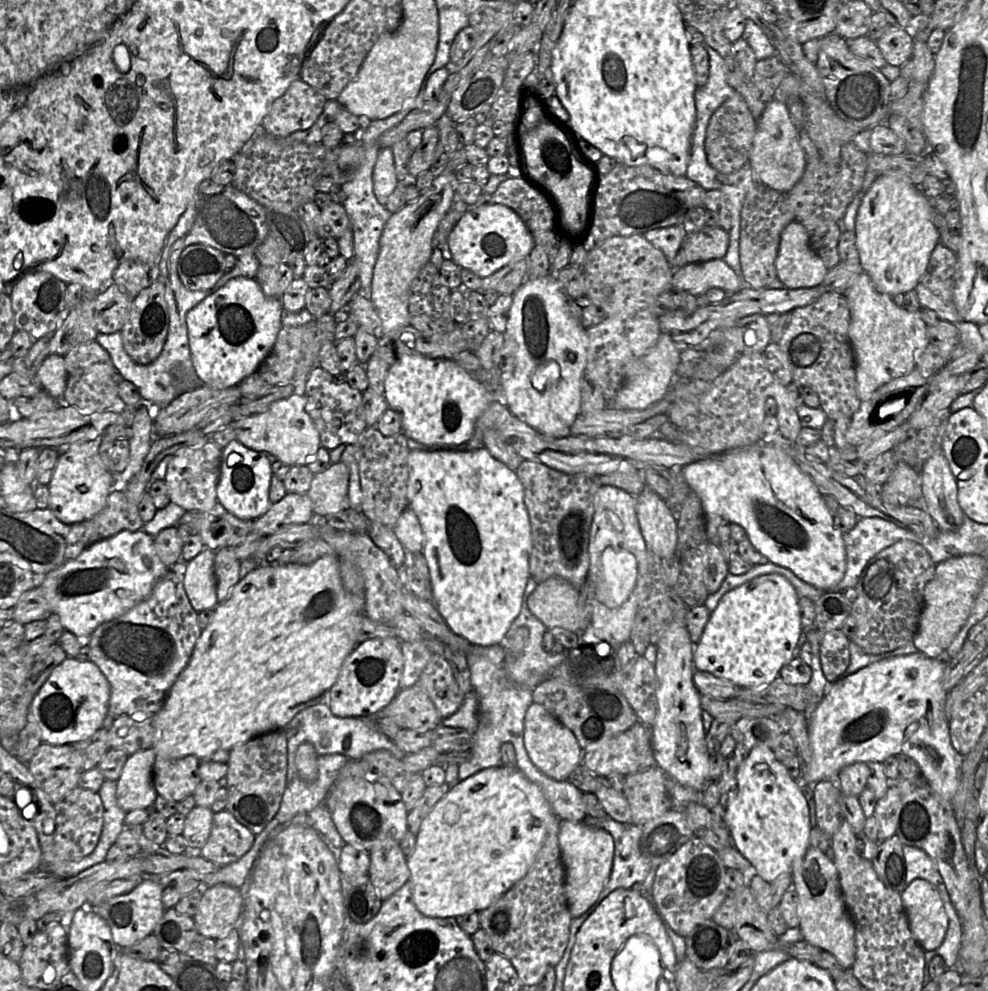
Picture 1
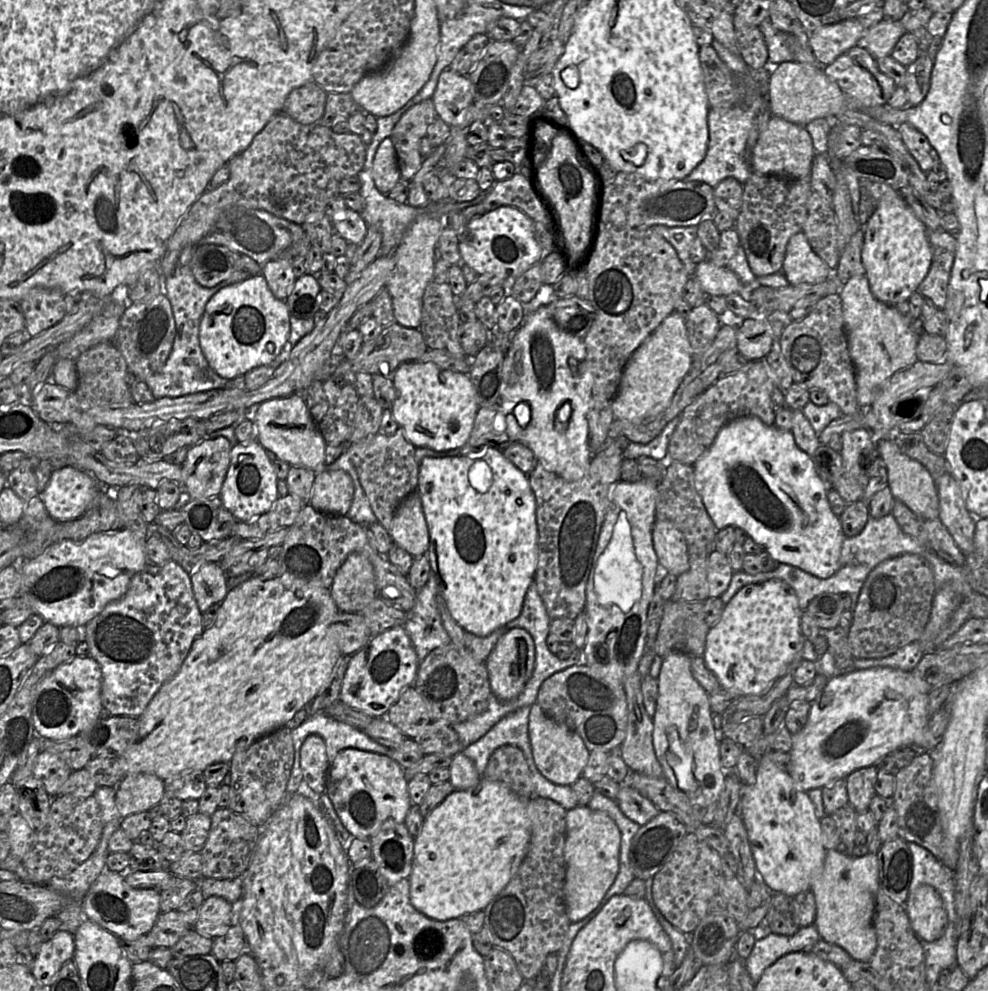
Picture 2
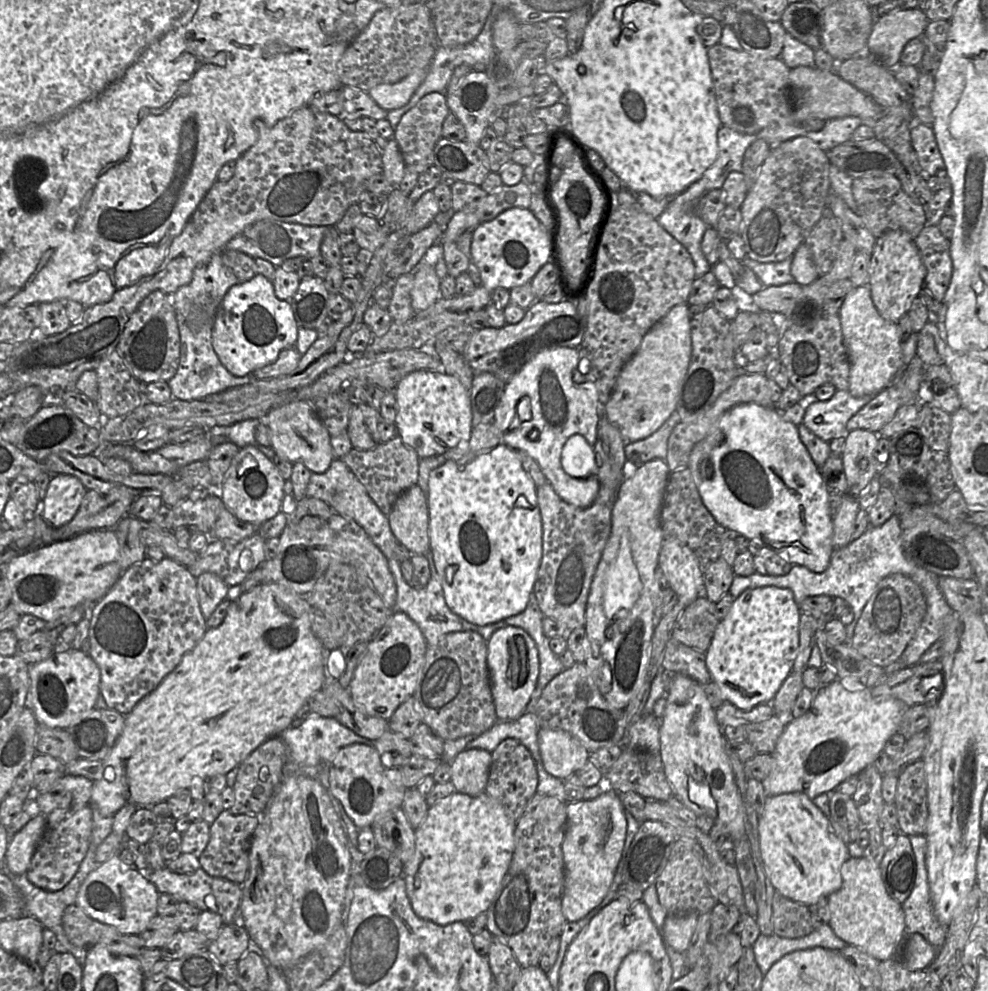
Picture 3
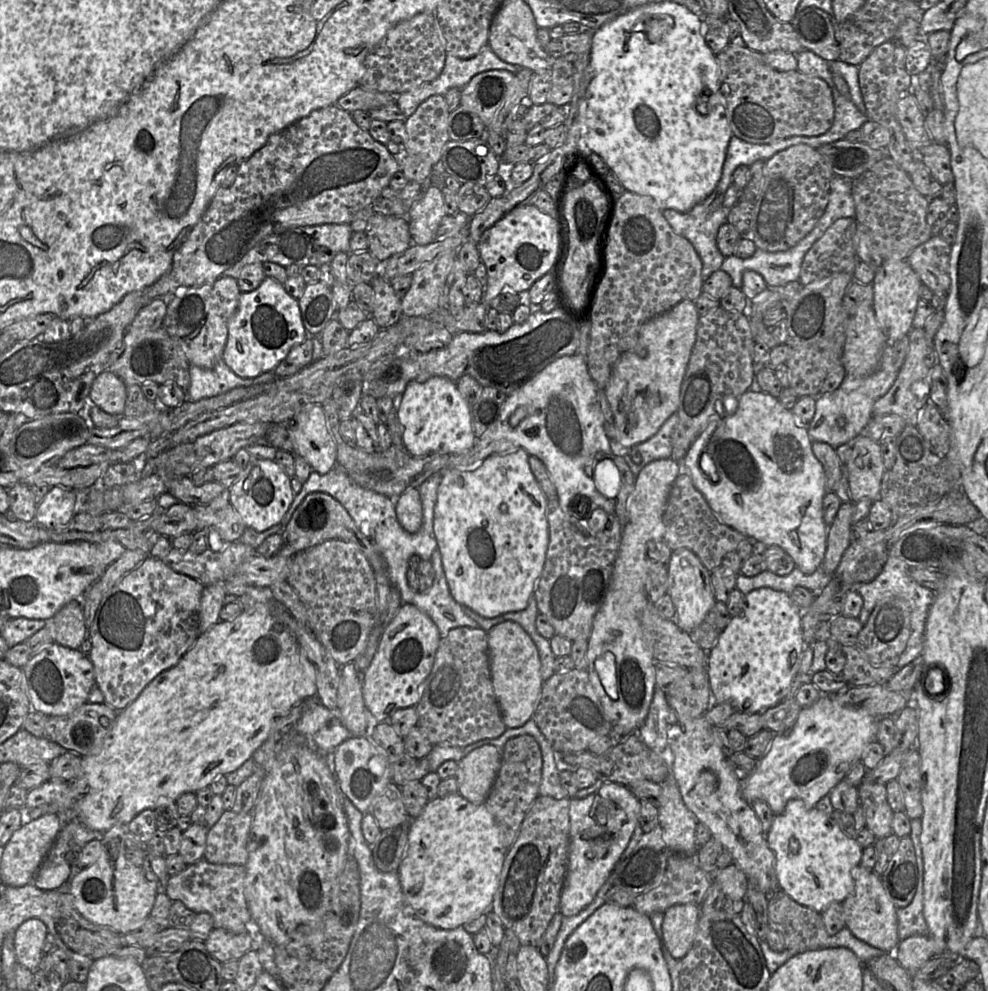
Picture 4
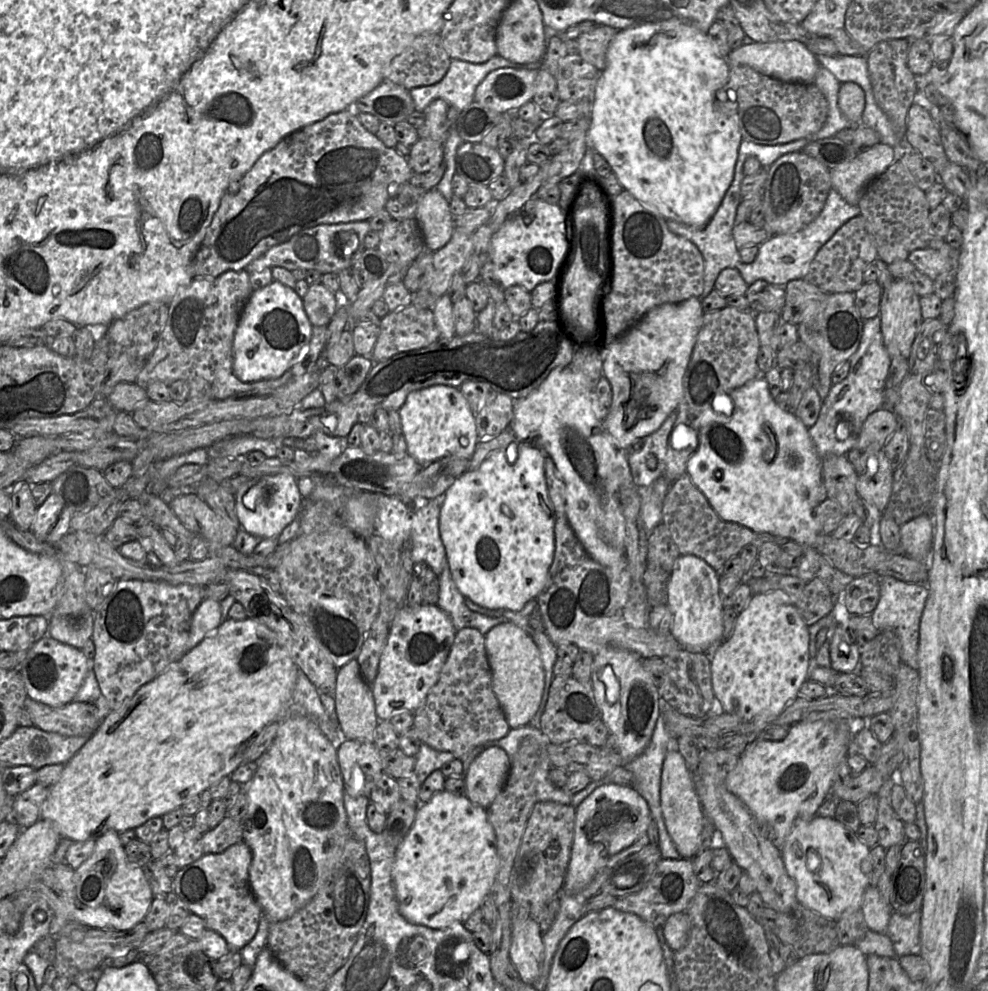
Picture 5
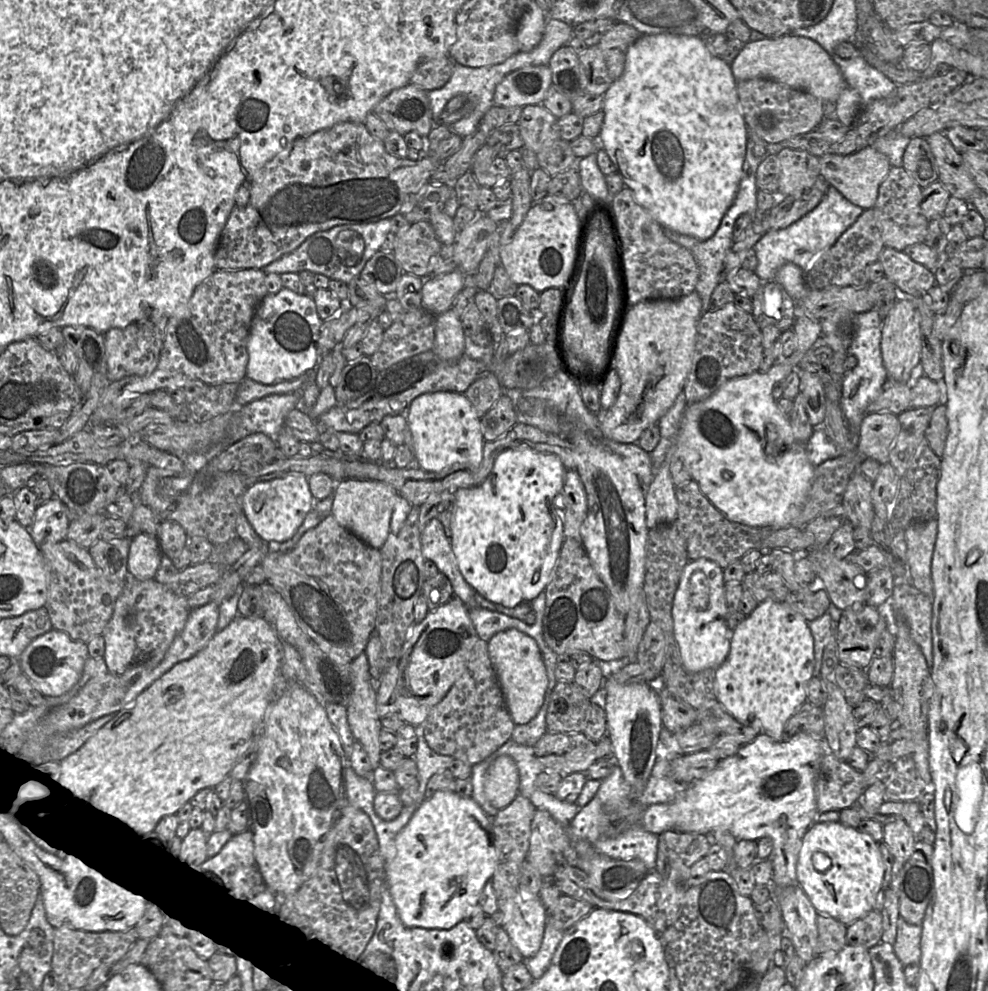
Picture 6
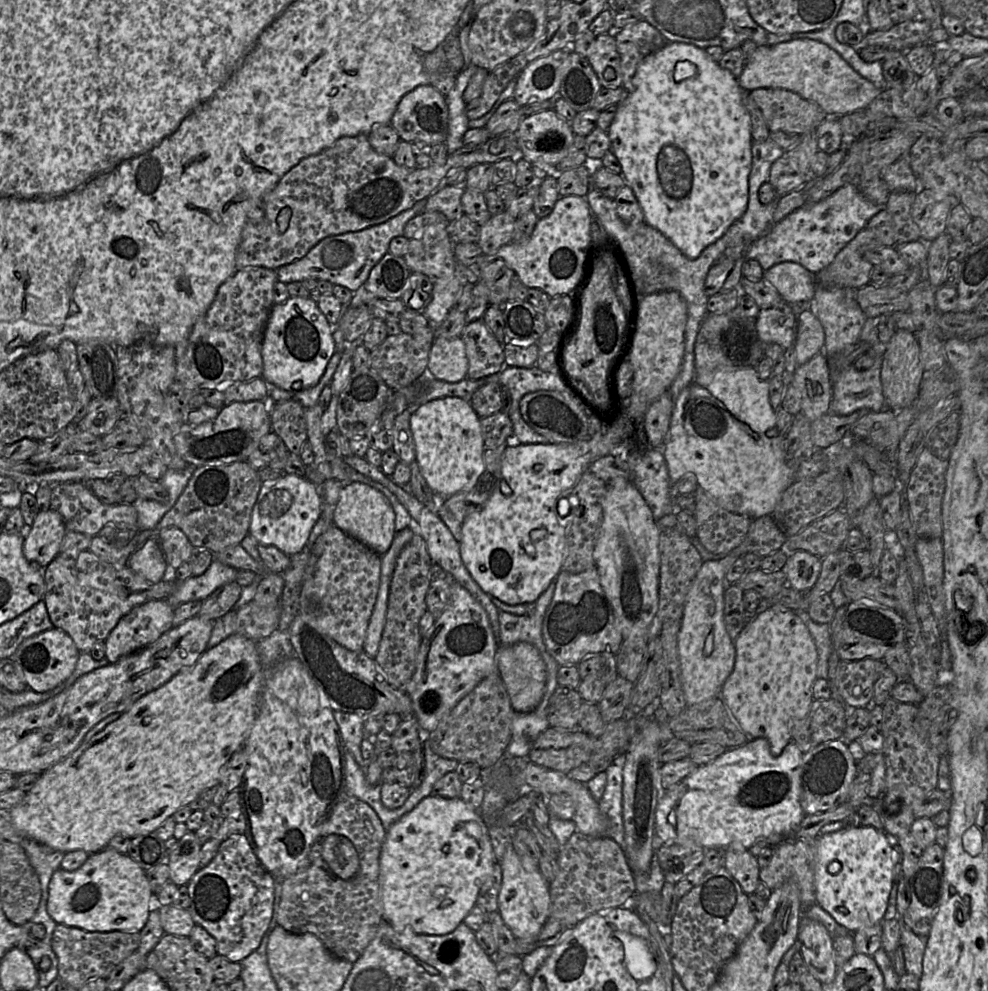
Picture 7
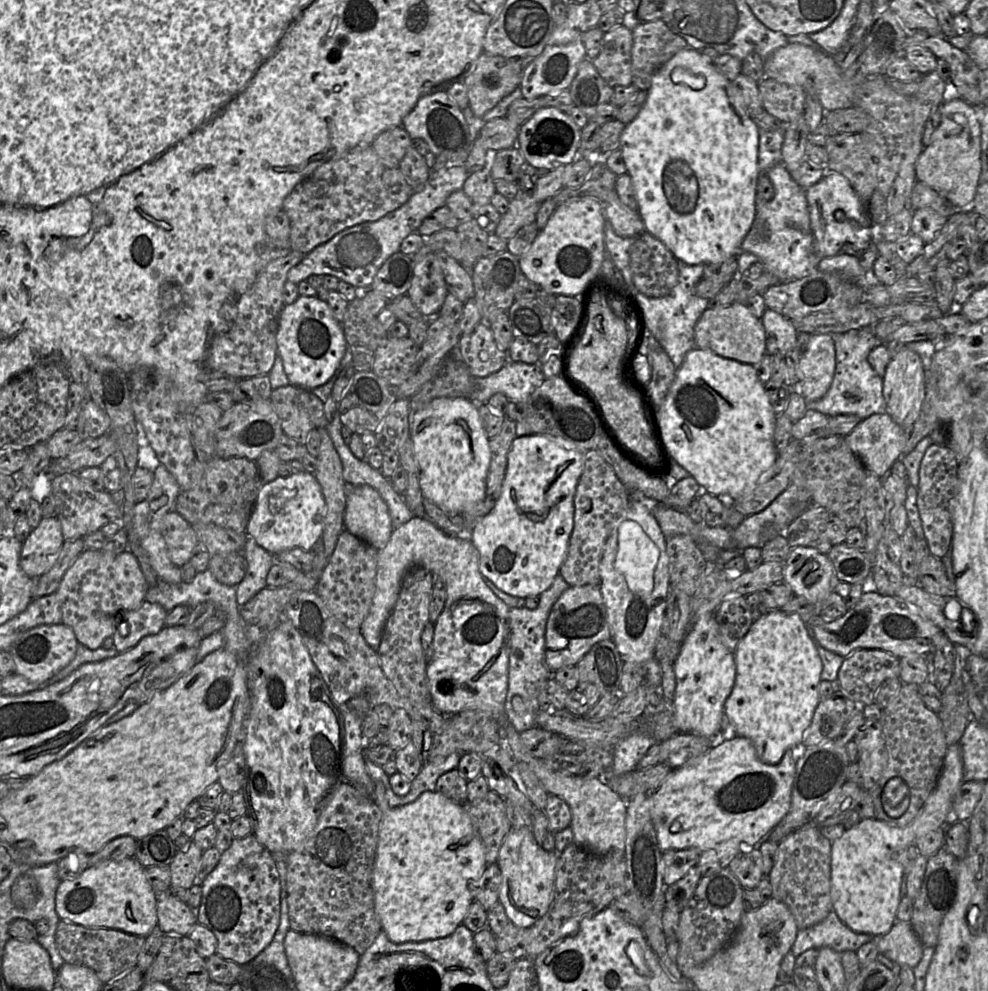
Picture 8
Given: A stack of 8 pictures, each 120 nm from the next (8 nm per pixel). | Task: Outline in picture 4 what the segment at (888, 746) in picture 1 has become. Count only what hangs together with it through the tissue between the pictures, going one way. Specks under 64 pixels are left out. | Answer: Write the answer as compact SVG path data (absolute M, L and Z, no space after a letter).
M822 695L812 705L802 708L794 726L787 733L776 734L764 756L758 759L754 770L740 782L742 796L748 802L762 800L775 815L783 812L790 799L802 799L808 807L829 794L845 778L851 767L861 760L867 744L875 739L878 719L864 709L841 705L832 695Z

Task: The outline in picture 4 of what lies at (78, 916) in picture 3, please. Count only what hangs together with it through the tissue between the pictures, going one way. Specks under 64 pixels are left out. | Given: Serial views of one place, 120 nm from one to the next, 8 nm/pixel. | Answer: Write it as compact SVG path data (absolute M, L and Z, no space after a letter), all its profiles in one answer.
M71 892L59 895L55 923L70 949L93 960L114 955L122 947L122 935L86 919L76 908Z

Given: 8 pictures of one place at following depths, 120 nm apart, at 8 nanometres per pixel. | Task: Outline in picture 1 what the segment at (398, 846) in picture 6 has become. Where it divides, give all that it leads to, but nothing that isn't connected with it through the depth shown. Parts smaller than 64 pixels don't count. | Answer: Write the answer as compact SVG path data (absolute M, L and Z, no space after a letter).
M491 767L475 773L449 789L423 820L416 835L416 844L410 858L407 859L412 882L413 901L416 908L427 917L457 917L473 911L482 911L498 901L516 882L522 879L530 869L546 836L548 819L554 814L541 789L531 782L517 767Z

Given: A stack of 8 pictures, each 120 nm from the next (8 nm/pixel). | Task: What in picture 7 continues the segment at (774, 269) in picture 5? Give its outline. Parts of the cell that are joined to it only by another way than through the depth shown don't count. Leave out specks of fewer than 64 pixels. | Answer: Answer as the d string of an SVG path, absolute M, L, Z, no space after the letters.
M847 183L826 199L816 204L803 205L774 224L765 235L749 246L746 260L757 260L764 271L778 263L791 261L816 274L834 260L875 214L884 209L885 204L873 203L855 184Z

